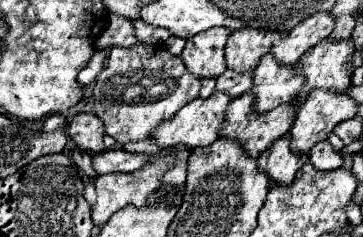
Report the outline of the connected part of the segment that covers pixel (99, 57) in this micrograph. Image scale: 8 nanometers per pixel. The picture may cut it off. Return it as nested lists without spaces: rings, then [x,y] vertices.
[[[96,50],[94,56],[92,56],[92,60],[90,60],[90,64],[88,64],[80,74],[78,74],[78,82],[84,84],[84,86],[88,86],[90,82],[94,82],[96,76],[102,72],[104,62],[106,62],[106,52]]]

